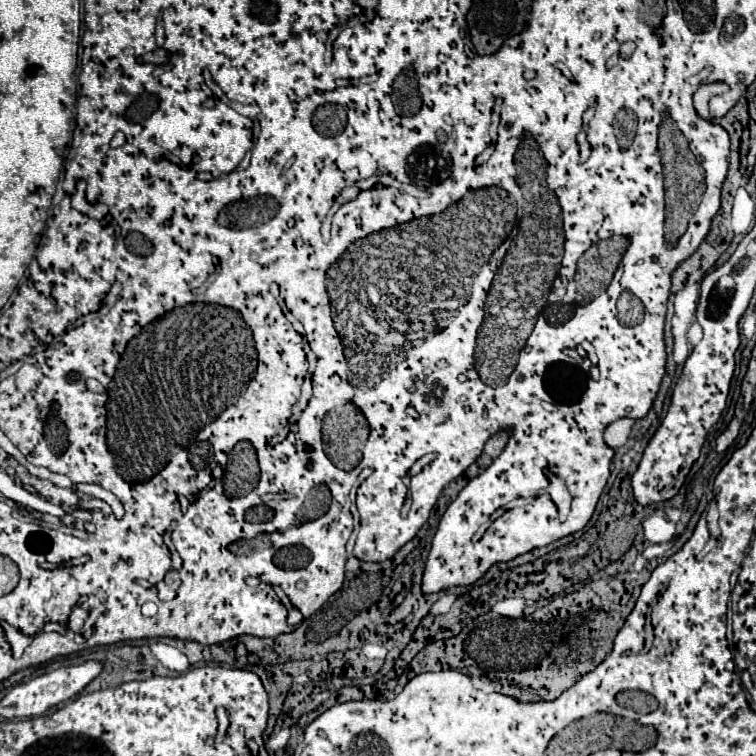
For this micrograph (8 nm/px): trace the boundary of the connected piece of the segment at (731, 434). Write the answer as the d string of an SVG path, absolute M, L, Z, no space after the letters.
M732 420L728 424L728 428L718 434L718 438L716 438L716 452L724 452L736 440L738 428L740 428L740 420Z

